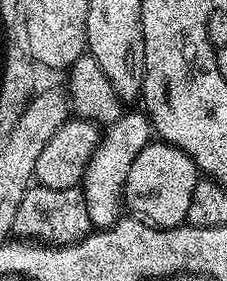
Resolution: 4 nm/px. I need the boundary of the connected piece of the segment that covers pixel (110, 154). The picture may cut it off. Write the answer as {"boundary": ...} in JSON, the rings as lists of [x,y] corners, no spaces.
{"boundary":[[[141,111],[123,113],[114,123],[107,125],[96,143],[96,148],[84,167],[81,192],[86,202],[87,214],[95,229],[112,227],[121,219],[126,175],[134,158],[144,149],[152,138],[152,128],[145,113]]]}

